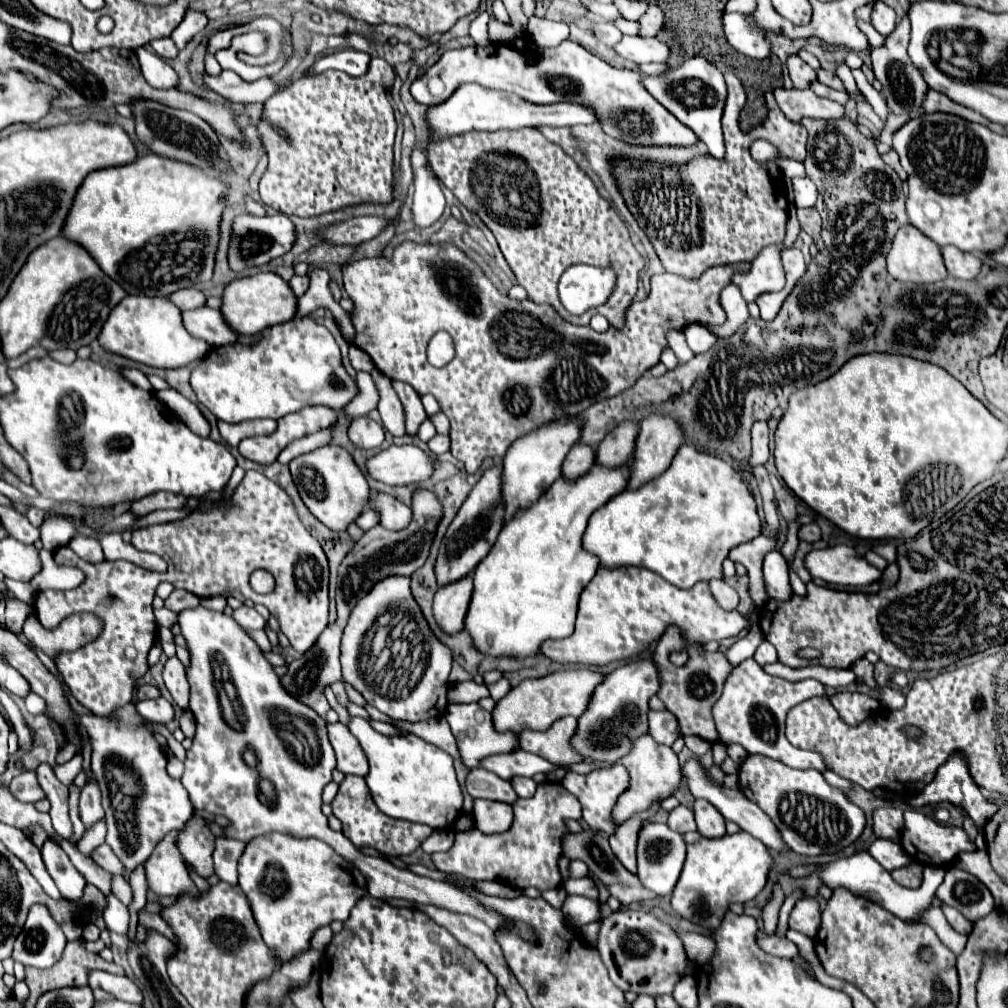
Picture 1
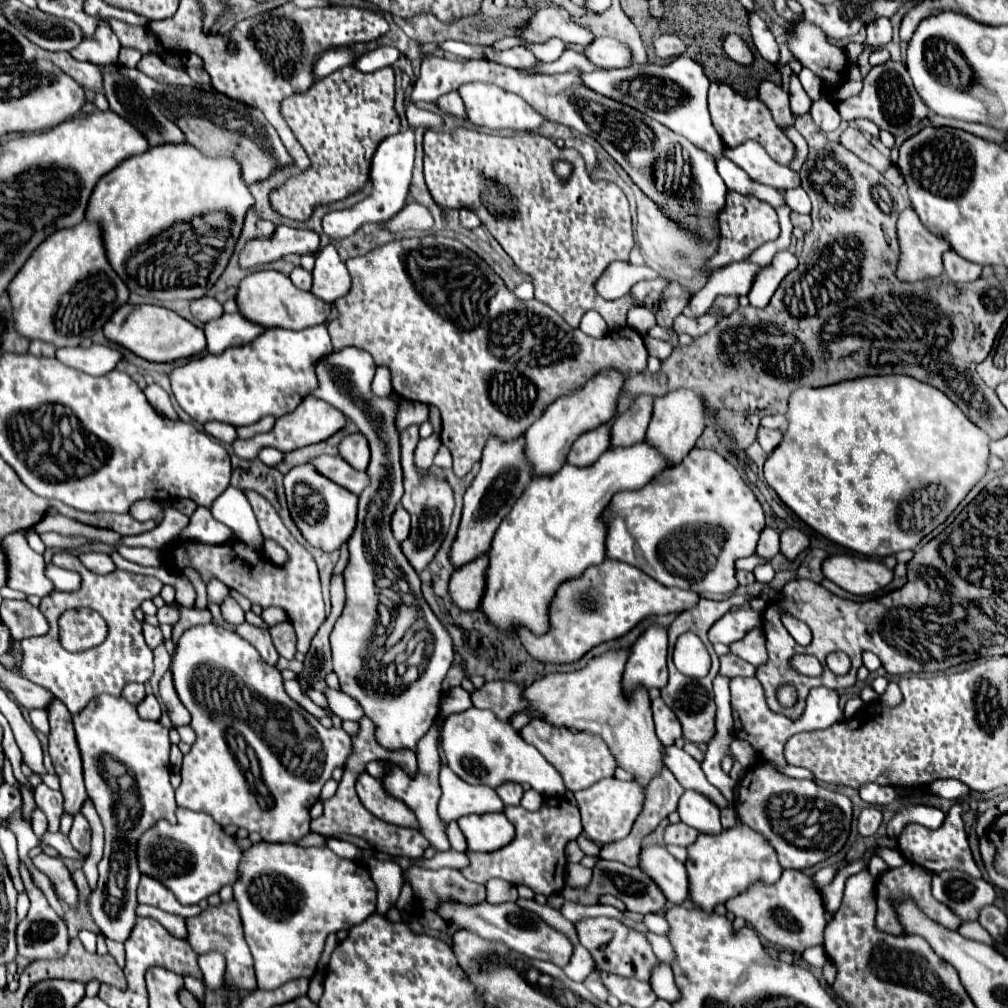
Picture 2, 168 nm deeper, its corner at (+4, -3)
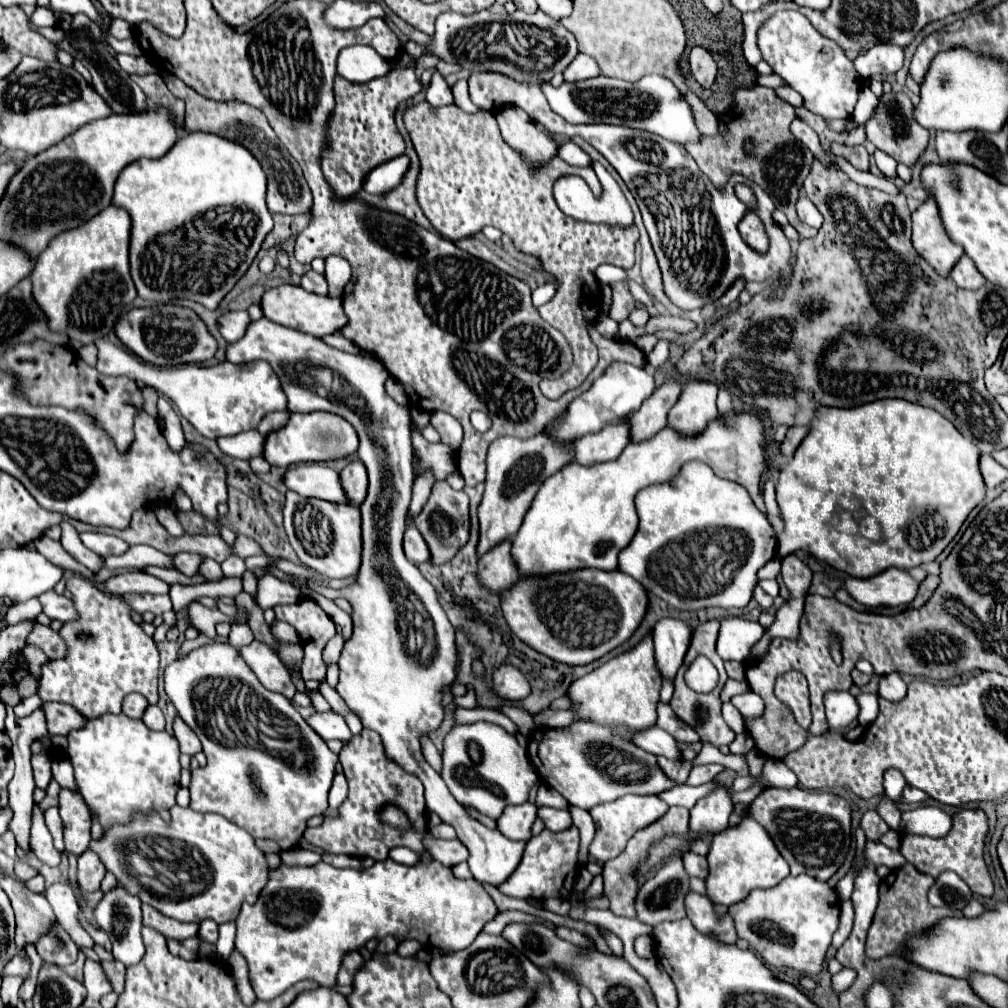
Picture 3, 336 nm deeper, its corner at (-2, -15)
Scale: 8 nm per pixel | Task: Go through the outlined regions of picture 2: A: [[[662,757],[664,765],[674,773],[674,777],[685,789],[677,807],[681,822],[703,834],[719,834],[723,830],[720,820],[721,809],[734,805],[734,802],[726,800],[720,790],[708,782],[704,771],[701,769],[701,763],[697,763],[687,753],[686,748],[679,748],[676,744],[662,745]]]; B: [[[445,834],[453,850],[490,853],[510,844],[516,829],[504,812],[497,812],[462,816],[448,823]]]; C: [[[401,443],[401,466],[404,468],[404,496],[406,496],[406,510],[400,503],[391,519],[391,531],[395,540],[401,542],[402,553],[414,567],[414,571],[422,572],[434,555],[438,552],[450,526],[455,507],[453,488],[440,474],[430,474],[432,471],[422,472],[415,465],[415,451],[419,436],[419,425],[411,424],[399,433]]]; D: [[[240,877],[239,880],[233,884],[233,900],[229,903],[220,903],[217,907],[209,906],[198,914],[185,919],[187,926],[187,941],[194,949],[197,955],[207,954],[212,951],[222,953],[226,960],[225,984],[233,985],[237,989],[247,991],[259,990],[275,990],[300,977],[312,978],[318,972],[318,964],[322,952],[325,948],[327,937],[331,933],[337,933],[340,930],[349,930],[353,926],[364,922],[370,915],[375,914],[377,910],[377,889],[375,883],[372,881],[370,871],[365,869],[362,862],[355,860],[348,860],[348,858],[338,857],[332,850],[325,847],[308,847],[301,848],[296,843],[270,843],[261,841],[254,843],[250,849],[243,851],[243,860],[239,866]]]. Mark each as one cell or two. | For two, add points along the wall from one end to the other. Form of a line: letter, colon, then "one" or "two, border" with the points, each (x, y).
A: two, border (685, 790), (694, 789), (704, 793), (721, 808)
B: two, border (457, 821), (457, 825), (465, 838), (467, 850)
C: two, border (406, 510), (410, 517), (410, 529), (406, 538), (401, 543)
D: two, border (234, 899), (242, 926), (243, 937), (252, 957), (257, 988)

